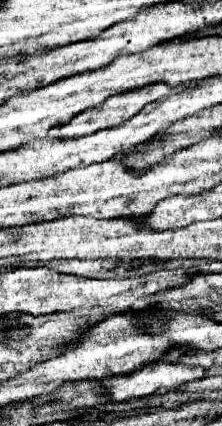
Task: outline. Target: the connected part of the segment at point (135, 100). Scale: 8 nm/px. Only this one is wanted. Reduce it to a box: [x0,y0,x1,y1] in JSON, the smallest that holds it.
[65,83,181,139]

